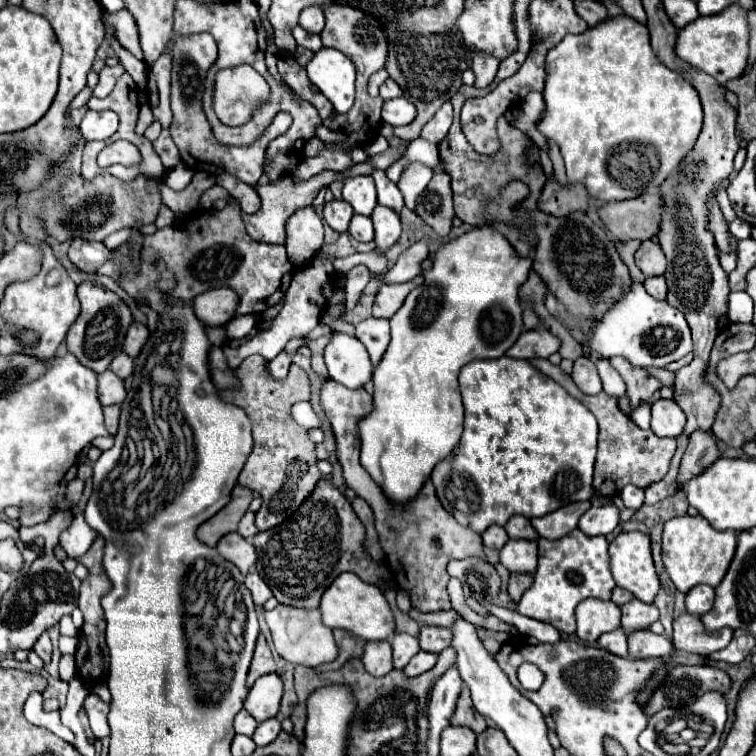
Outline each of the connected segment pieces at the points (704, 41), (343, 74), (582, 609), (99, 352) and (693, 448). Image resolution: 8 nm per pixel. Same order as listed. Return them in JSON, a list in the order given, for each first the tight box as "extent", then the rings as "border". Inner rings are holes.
[{"extent":[676,4,748,86],"border":[[[732,4],[728,10],[716,16],[700,16],[678,32],[676,54],[694,68],[700,68],[714,76],[722,86],[744,74],[748,62],[748,22],[746,10]]]},{"extent":[306,48,354,114],"border":[[[322,48],[306,66],[308,78],[332,102],[338,114],[344,114],[354,104],[354,64],[334,48]]]},{"extent":[576,598,620,644],"border":[[[590,598],[576,606],[576,622],[578,638],[582,642],[596,644],[604,632],[620,628],[620,608],[614,602]]]},{"extent":[66,282,132,374],"border":[[[84,282],[78,286],[78,298],[82,304],[82,312],[68,330],[66,346],[84,366],[88,366],[98,374],[104,372],[110,366],[112,358],[122,352],[122,342],[132,322],[132,314],[116,294],[100,286],[94,286],[92,282]]]},{"extent":[676,432,718,488],"border":[[[694,432],[690,436],[690,442],[688,442],[688,448],[682,456],[682,462],[680,462],[680,470],[678,470],[678,476],[676,476],[676,484],[678,488],[692,480],[694,476],[700,476],[700,472],[704,472],[712,462],[716,462],[718,458],[718,448],[716,448],[716,440],[712,436],[712,432]]]}]

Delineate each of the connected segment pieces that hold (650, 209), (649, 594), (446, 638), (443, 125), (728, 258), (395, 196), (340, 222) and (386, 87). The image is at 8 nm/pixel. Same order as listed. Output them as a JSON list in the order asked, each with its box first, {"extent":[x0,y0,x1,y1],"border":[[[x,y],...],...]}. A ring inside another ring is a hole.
[{"extent":[598,194,662,240],"border":[[[642,194],[632,200],[604,204],[598,214],[618,240],[648,240],[658,234],[662,212],[660,194]]]},{"extent":[610,532,660,602],"border":[[[620,532],[612,542],[610,542],[610,562],[612,562],[612,574],[614,580],[620,588],[632,592],[638,600],[642,602],[654,602],[658,590],[660,590],[660,580],[652,562],[650,554],[650,536],[644,532]]]},{"extent":[418,626,452,654],"border":[[[422,626],[418,640],[420,640],[420,648],[422,648],[422,650],[440,654],[444,648],[450,646],[450,642],[452,642],[452,632],[450,632],[450,628]]]},{"extent":[422,102,452,144],"border":[[[444,102],[444,106],[440,106],[434,118],[424,126],[422,138],[426,138],[432,144],[438,144],[448,134],[450,126],[452,126],[452,104]]]},{"extent":[718,250,737,272],"border":[[[718,250],[719,260],[725,272],[732,272],[737,266],[737,253],[724,254]]]},{"extent":[372,170,404,212],"border":[[[374,170],[372,178],[374,179],[376,190],[378,190],[378,204],[400,212],[402,206],[404,206],[404,198],[402,198],[398,186],[386,178],[384,170]]]},{"extent":[322,200,354,234],"border":[[[332,200],[332,202],[324,204],[324,212],[322,214],[324,214],[324,222],[332,230],[342,234],[342,232],[348,230],[348,224],[350,224],[350,218],[354,216],[354,210],[344,200]]]},{"extent":[380,78,402,100],"border":[[[388,78],[382,86],[380,86],[380,96],[384,98],[384,100],[392,100],[392,98],[400,98],[402,96],[402,90],[400,90],[400,86],[392,80],[392,78]]]}]

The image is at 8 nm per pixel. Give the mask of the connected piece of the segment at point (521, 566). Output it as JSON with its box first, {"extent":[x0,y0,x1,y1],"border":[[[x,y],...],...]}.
{"extent":[500,540,538,572],"border":[[[508,540],[500,550],[500,562],[510,572],[536,572],[538,542],[536,540]]]}

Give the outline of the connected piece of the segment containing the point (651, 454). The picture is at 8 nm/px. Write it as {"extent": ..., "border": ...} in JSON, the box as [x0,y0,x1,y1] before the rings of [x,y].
{"extent":[530,358,676,498],"border":[[[534,358],[530,362],[542,374],[546,374],[554,382],[558,382],[562,388],[566,388],[566,392],[570,392],[570,396],[580,400],[598,420],[598,426],[600,426],[600,432],[598,432],[598,454],[596,454],[594,484],[592,484],[596,496],[612,498],[612,496],[618,496],[626,484],[634,484],[638,488],[646,488],[646,486],[652,486],[656,482],[660,482],[666,476],[670,460],[672,460],[674,450],[676,450],[676,440],[674,438],[658,438],[656,434],[652,434],[652,430],[638,428],[618,408],[618,400],[614,396],[608,396],[606,392],[600,392],[596,396],[588,396],[588,394],[580,392],[574,386],[572,378],[560,370],[560,366],[554,366],[554,364],[550,364],[548,360],[542,360],[542,358]]]}

